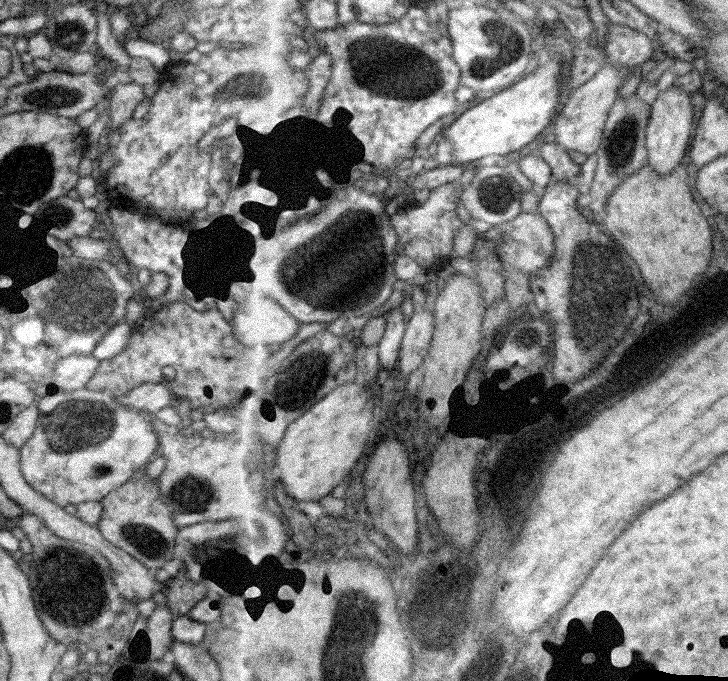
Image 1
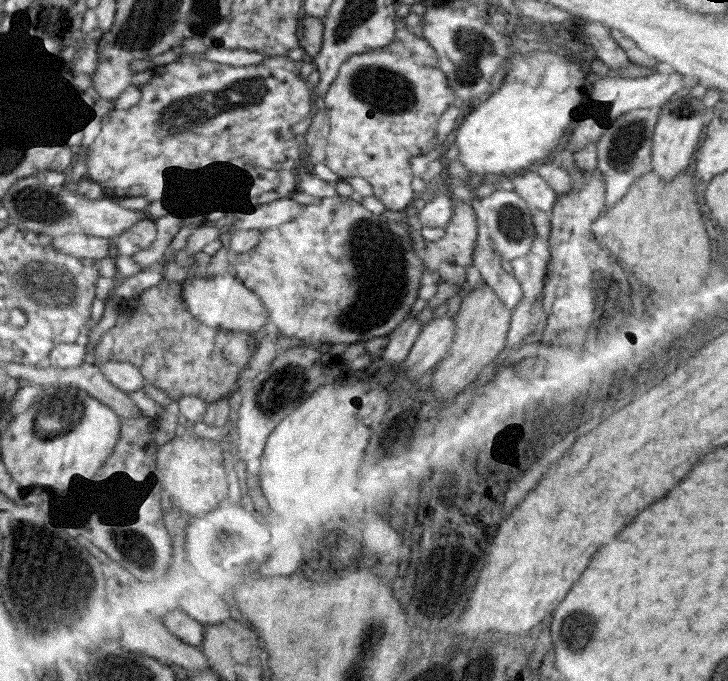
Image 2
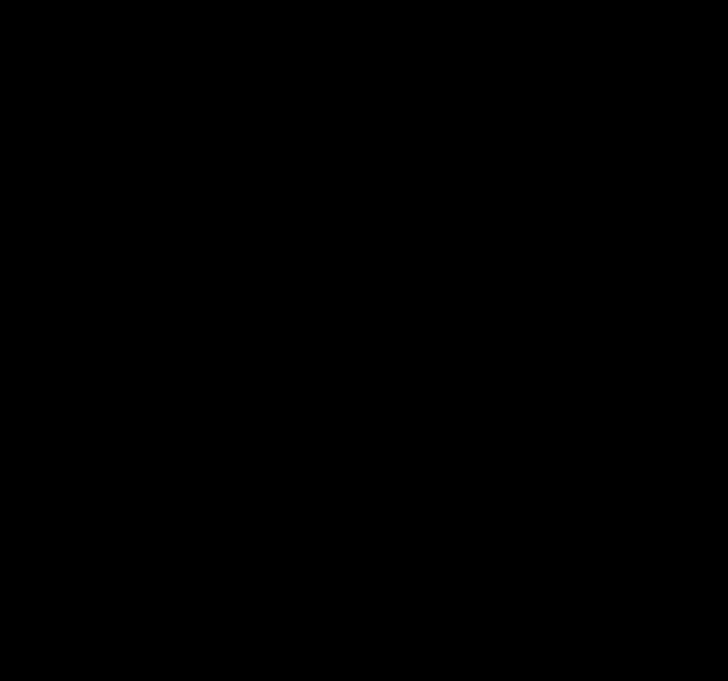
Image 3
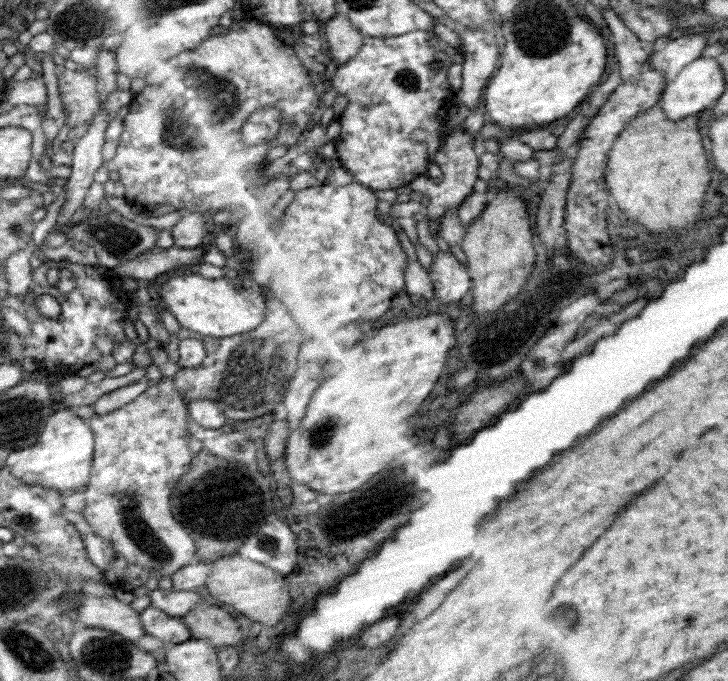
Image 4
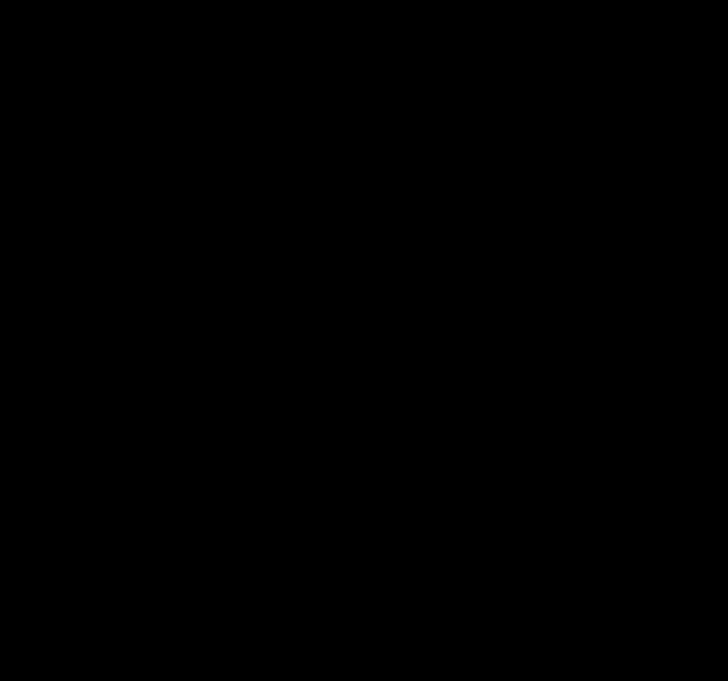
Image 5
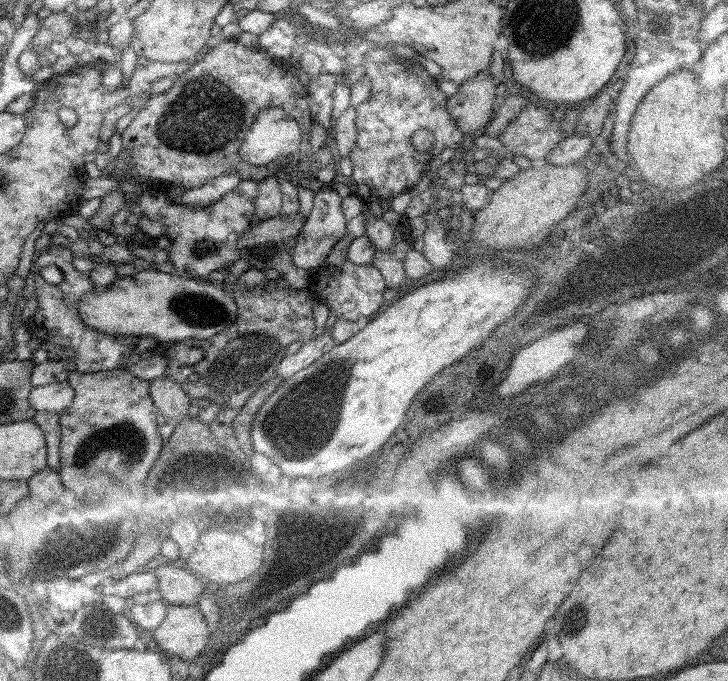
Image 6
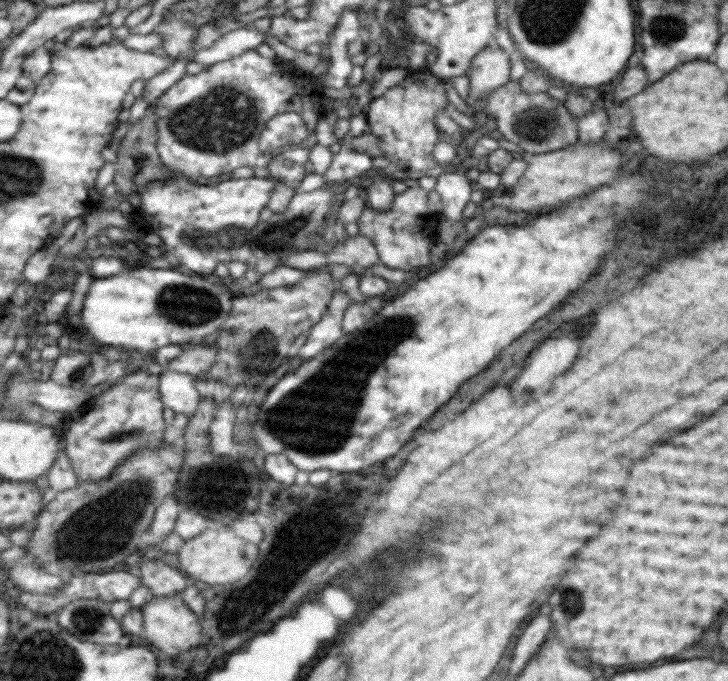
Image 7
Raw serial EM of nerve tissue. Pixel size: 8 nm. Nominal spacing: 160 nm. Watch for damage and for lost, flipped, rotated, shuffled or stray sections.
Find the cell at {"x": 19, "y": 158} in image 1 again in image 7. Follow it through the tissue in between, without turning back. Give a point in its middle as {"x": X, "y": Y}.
{"x": 0, "y": 121}

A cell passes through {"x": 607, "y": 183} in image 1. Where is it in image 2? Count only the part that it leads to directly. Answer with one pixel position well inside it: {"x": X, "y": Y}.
{"x": 625, "y": 152}

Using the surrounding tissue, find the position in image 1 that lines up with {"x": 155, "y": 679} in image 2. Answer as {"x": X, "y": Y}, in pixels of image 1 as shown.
{"x": 157, "y": 678}

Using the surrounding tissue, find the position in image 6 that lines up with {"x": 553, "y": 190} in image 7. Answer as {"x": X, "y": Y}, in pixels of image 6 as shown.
{"x": 545, "y": 197}

